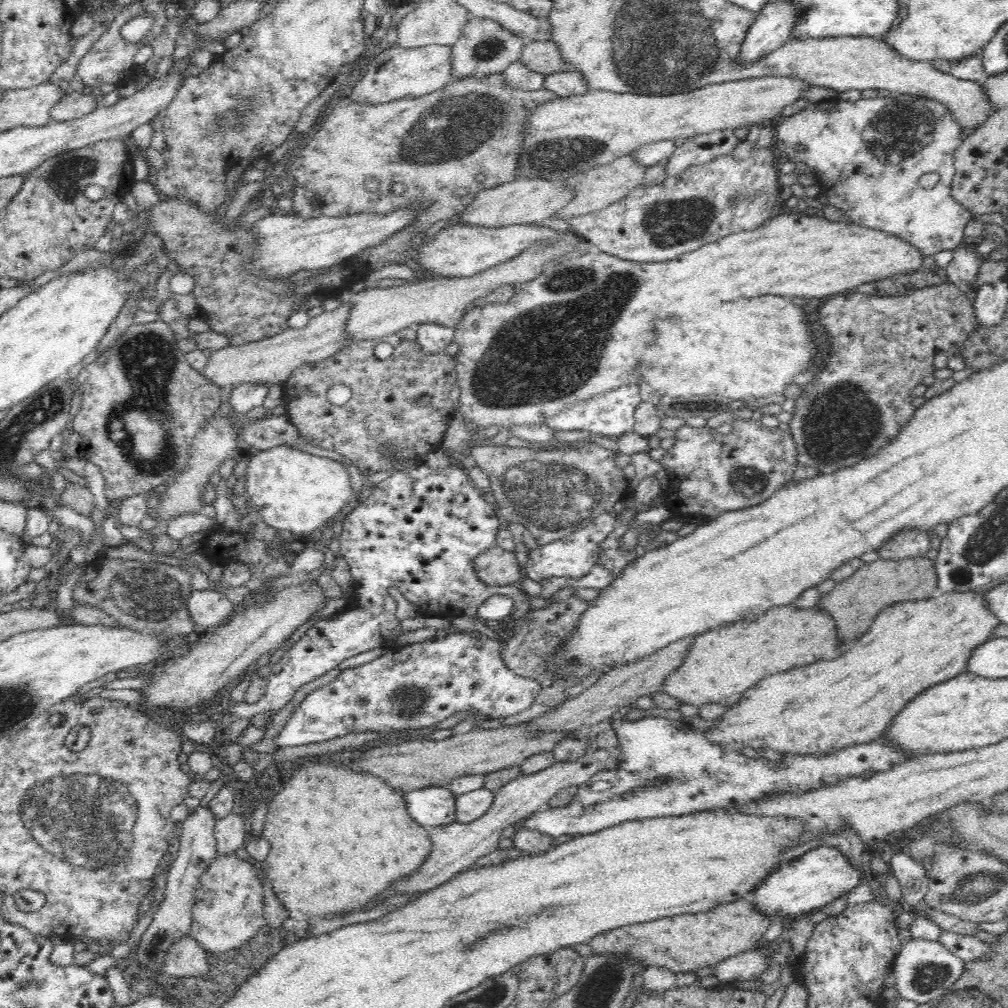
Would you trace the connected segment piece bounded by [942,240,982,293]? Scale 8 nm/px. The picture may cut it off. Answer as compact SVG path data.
M966 240L970 244L966 246L959 246L953 250L953 259L949 262L947 267L942 271L946 276L946 282L950 282L956 287L962 289L964 293L976 290L973 286L974 280L979 276L979 269L982 264L978 253L975 250L977 241Z

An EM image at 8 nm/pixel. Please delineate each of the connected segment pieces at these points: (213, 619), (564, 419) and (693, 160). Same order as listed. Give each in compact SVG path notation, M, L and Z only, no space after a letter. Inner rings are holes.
M223 589L193 590L187 600L188 611L198 630L217 627L228 622L237 607Z
M637 384L619 386L614 390L602 393L582 404L576 404L552 418L546 419L545 424L554 430L587 430L591 436L604 435L610 438L617 438L633 430L635 425L635 413L642 402L640 389Z
M732 129L691 137L666 161L666 175L677 178L693 165L707 164L717 157L730 155L739 142Z

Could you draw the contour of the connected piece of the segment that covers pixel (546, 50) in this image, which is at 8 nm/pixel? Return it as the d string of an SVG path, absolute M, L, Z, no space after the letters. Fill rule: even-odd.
M526 41L520 61L528 69L545 75L573 70L572 65L562 59L560 49L554 41Z

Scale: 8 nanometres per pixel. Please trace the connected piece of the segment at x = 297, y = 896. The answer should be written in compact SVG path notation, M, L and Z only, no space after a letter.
M345 758L339 759L339 763L328 759L310 762L306 761L304 764L297 766L290 776L290 780L284 780L284 788L277 792L268 804L268 812L265 817L265 825L260 836L264 837L270 846L270 852L265 859L266 862L266 876L271 881L274 893L284 905L286 910L298 910L306 914L308 921L316 922L323 918L330 918L336 916L346 915L346 912L336 912L336 910L364 910L370 902L374 902L378 898L378 894L382 890L386 890L392 883L400 880L403 876L408 876L417 868L422 866L426 857L430 854L432 848L432 841L429 838L429 829L421 827L408 813L408 807L404 802L404 793L398 792L390 784L384 782L380 776L372 773L360 773L346 767L344 765Z

